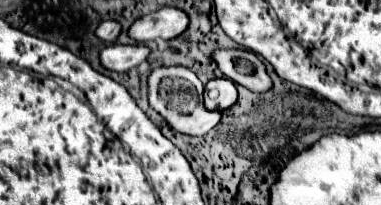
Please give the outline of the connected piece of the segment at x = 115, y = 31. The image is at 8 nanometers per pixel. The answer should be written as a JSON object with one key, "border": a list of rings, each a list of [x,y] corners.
{"border":[[[107,20],[107,22],[101,22],[101,24],[99,24],[99,28],[97,28],[95,34],[97,34],[101,40],[105,40],[105,42],[115,42],[121,32],[123,32],[123,26],[121,26],[119,22]]]}

